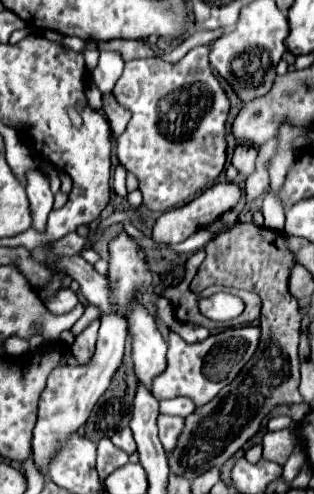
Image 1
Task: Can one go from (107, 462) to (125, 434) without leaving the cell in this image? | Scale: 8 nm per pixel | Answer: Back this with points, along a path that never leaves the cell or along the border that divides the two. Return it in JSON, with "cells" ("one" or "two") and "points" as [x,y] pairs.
{"cells":"two","points":[[111,438],[112,443],[116,447],[119,447],[121,450]]}

